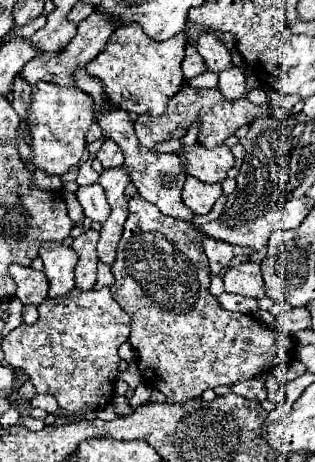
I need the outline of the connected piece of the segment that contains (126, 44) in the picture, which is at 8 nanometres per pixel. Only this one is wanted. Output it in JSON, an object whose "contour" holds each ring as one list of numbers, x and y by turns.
{"contour":[[120,25,104,51,100,51,88,65,92,77,102,79,104,93,114,107,124,111,134,111,138,115,160,115,168,107,168,101,184,83,180,63,184,59,184,49,188,45,186,33,178,33,164,43,156,43,144,35,140,25]]}

